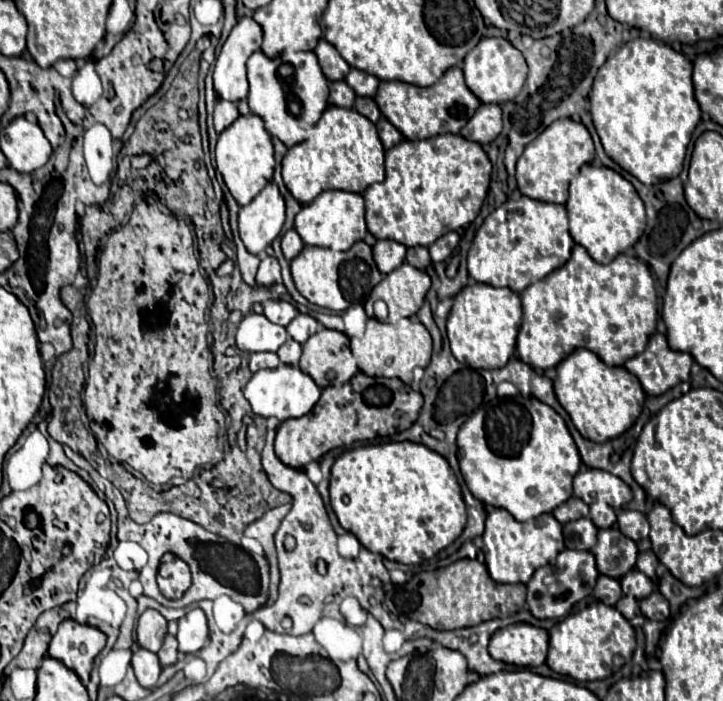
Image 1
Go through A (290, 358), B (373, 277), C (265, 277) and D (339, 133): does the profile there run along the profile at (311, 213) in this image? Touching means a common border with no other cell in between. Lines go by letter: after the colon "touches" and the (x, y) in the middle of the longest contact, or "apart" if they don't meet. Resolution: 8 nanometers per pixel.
A: apart
B: touches (332, 249)
C: apart
D: touches (333, 189)

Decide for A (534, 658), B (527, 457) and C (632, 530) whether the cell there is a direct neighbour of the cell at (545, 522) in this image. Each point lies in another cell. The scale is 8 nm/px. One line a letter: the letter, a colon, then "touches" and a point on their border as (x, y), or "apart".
A: apart
B: touches (528, 519)
C: apart

